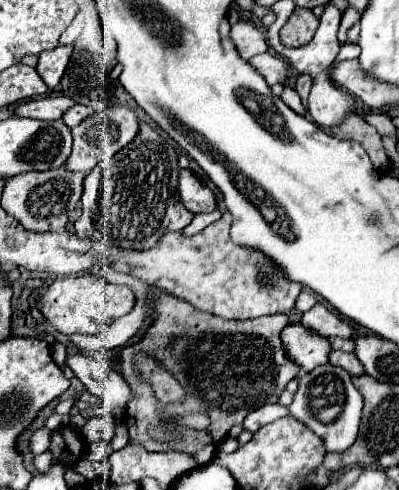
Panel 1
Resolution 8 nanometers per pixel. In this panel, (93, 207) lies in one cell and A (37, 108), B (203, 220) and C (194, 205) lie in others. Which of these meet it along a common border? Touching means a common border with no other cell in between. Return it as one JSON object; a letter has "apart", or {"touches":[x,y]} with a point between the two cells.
{"A":"apart","B":{"touches":[188,223]},"C":{"touches":[179,195]}}

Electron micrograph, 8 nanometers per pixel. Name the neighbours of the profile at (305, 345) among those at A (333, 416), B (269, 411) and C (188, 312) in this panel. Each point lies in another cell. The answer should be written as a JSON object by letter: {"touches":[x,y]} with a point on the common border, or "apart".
{"A":{"touches":[316,367]},"B":"apart","C":{"touches":[285,350]}}

